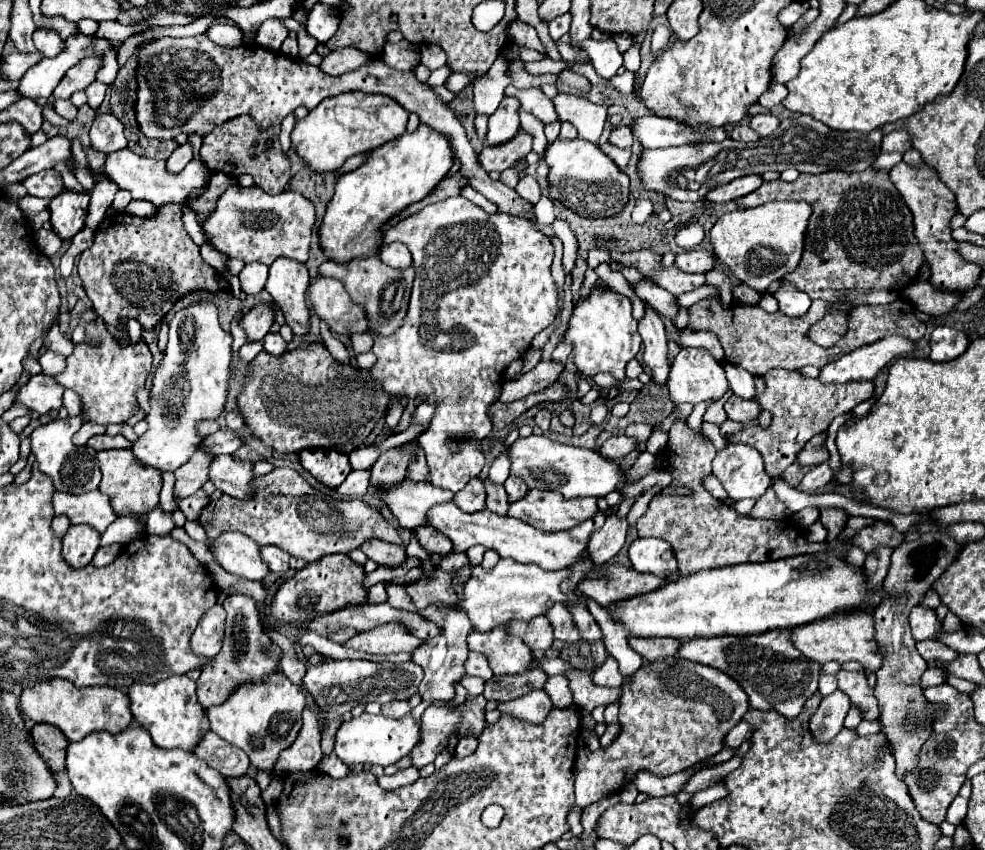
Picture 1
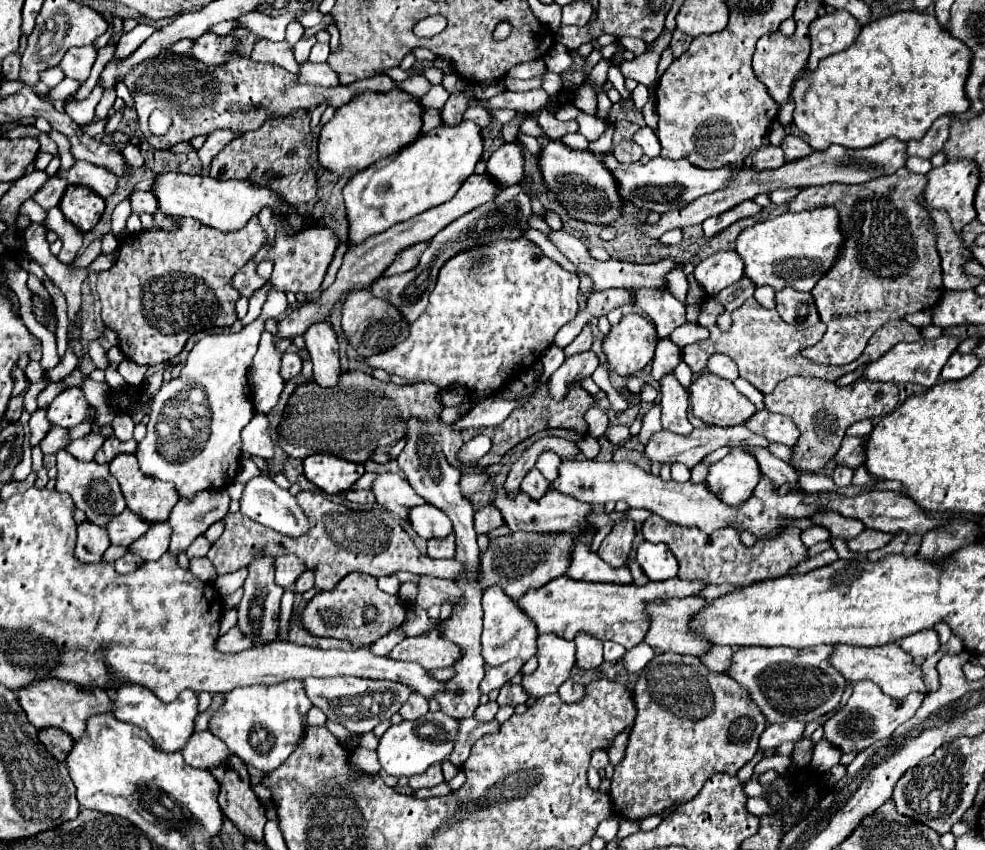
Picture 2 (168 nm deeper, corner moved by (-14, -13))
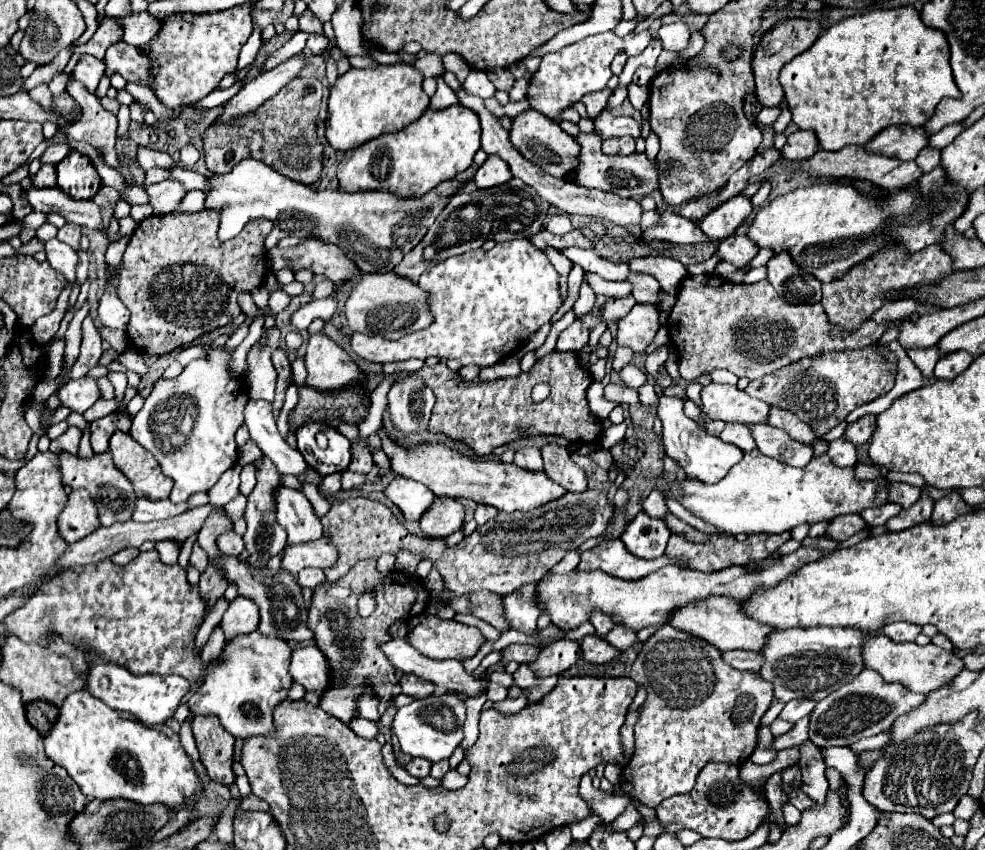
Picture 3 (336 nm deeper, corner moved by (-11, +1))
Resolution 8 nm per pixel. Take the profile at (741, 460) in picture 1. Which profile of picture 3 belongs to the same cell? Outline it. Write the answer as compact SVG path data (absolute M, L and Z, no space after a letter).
M660 396L658 416L660 416L662 426L664 426L662 442L664 442L666 456L672 458L684 470L686 478L690 478L690 480L720 482L730 472L730 468L734 464L738 464L744 456L744 452L740 448L736 448L734 444L726 444L726 442L718 440L716 436L708 436L706 432L702 432L698 428L698 424L684 414L682 400L678 400L678 398Z

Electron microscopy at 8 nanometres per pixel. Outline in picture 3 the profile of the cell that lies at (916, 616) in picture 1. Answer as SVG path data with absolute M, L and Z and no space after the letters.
M892 622L886 624L880 632L884 636L888 636L892 642L914 642L916 636L920 634L920 626L916 624L908 624L908 622Z

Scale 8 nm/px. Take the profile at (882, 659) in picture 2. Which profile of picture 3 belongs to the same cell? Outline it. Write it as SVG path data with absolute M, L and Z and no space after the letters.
M884 634L872 636L864 644L862 654L864 654L866 666L880 672L880 676L886 682L900 682L908 690L924 692L924 694L932 692L936 688L942 688L942 684L950 684L954 680L954 676L958 676L958 672L964 670L964 662L948 650L942 650L934 644L928 644L928 646L918 646L914 642L896 644L896 642L888 640L888 636L884 636Z

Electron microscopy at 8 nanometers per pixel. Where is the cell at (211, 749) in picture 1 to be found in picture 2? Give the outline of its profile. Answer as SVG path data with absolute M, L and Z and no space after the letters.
M211 730L195 732L185 744L185 748L181 750L181 754L189 766L201 768L201 770L211 770L215 766L227 766L229 758L233 756L227 744L221 738L215 738Z

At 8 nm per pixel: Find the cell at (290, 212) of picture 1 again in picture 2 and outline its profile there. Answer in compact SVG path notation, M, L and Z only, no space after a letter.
M273 218L273 222L277 226L275 242L273 244L265 242L259 250L259 254L255 254L255 258L251 258L251 260L253 262L261 262L261 260L273 262L271 284L279 292L293 292L293 294L317 292L321 288L321 282L325 278L325 272L327 272L333 252L337 248L337 238L335 238L333 230L325 224L319 224L319 226L307 226L307 230L301 230L299 234L287 234L287 222L283 222L283 218Z

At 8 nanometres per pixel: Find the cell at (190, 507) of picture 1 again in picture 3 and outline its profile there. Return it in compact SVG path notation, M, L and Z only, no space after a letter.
M194 544L194 548L192 548L190 564L192 564L200 574L202 574L202 572L204 572L204 568L208 566L208 554L206 554L198 544Z

